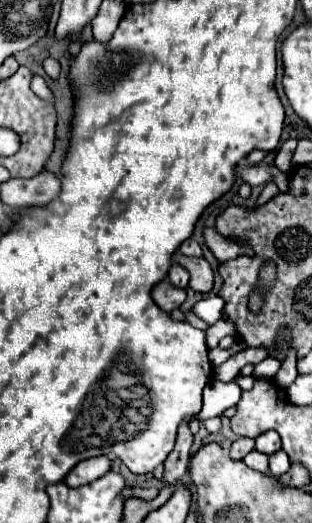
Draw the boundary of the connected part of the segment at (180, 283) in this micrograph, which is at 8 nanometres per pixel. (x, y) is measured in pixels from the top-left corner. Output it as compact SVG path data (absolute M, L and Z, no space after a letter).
M173 264L173 266L171 266L167 278L169 278L169 282L171 282L173 286L177 286L177 288L187 288L187 284L189 284L189 272L187 272L183 266L179 266L179 264Z

